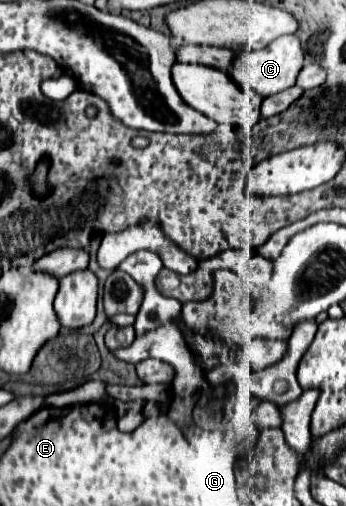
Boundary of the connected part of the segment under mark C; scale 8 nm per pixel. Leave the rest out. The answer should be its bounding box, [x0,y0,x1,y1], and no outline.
[229,35,303,97]

